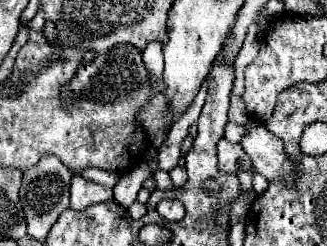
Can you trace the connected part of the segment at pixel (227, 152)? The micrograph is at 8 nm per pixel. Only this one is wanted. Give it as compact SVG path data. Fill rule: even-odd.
M222 138L218 142L218 160L220 160L220 170L236 174L240 170L248 170L252 168L252 162L248 158L248 154L244 152L244 148L240 144L232 144L226 138Z

